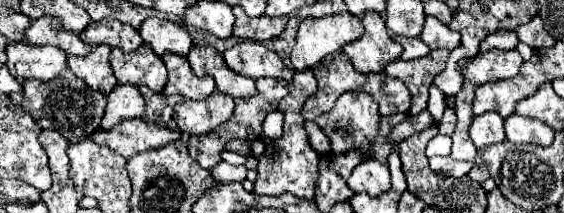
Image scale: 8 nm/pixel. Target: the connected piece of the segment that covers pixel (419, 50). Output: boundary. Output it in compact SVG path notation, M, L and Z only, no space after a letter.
M394 35L394 41L398 41L404 51L402 51L402 59L408 61L408 59L418 59L418 57L424 57L430 53L430 47L420 39L420 37L400 37L400 35Z

